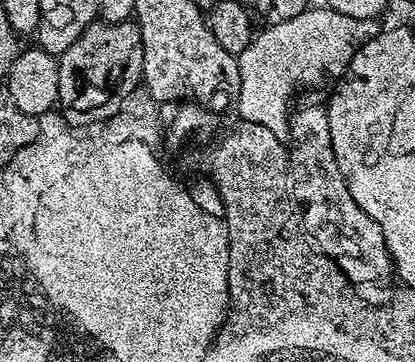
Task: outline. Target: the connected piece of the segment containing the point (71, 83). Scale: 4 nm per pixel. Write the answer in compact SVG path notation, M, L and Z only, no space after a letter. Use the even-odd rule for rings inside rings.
M134 19L121 22L92 22L58 57L58 111L68 125L98 126L117 114L118 108L136 95L143 79L141 30Z

